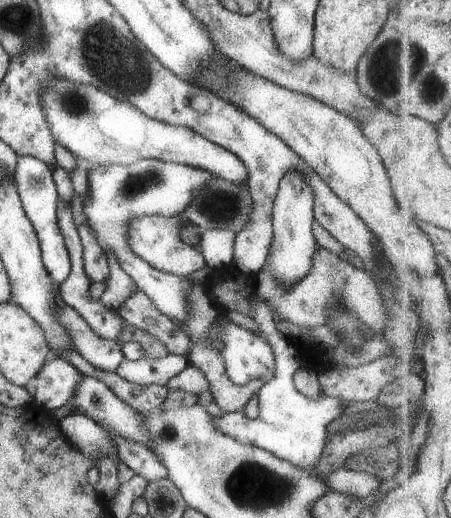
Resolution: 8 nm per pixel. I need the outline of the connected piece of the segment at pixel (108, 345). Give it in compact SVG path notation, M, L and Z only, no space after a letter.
M59 294L58 301L60 302L58 317L68 328L76 352L96 369L114 372L124 358L120 350L121 343L98 338L77 312L59 300Z

